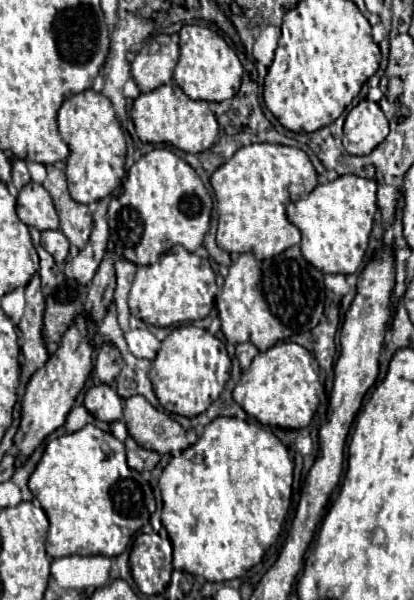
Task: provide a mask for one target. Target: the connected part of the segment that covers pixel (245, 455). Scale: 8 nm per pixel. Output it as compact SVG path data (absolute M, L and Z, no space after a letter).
M212 420L194 446L172 456L158 482L162 488L162 526L170 536L173 568L204 576L208 582L226 582L256 566L282 530L292 498L292 470L288 448L258 422Z

